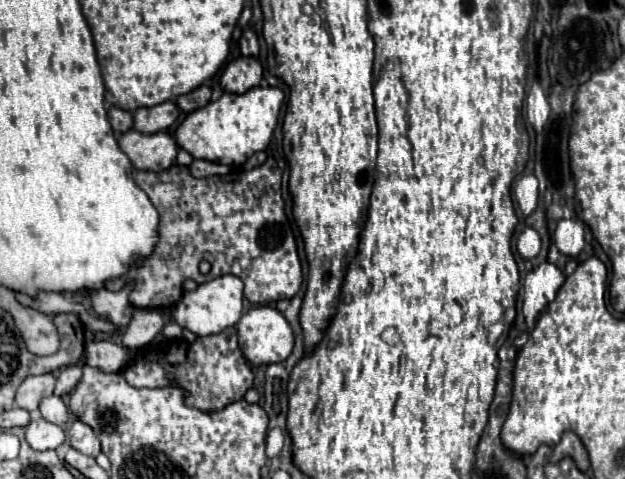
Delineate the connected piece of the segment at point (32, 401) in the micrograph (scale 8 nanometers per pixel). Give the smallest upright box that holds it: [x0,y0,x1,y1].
[16,374,56,412]

